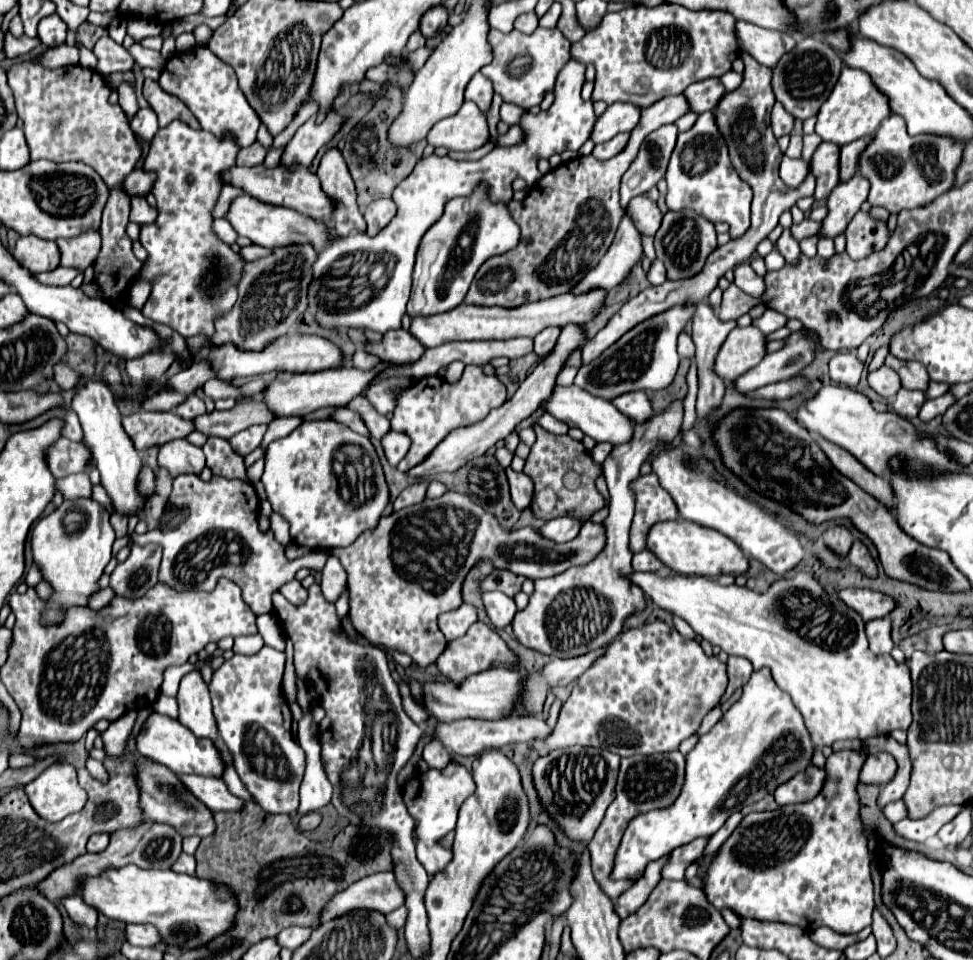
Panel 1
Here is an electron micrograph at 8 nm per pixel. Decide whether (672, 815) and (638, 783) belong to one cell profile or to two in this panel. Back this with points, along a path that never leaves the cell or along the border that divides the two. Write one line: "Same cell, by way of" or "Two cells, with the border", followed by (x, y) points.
Two cells, with the border (613, 869), (614, 855), (630, 819), (651, 810), (666, 808), (670, 806), (670, 803), (674, 802), (674, 799), (678, 798), (685, 779), (685, 755)

